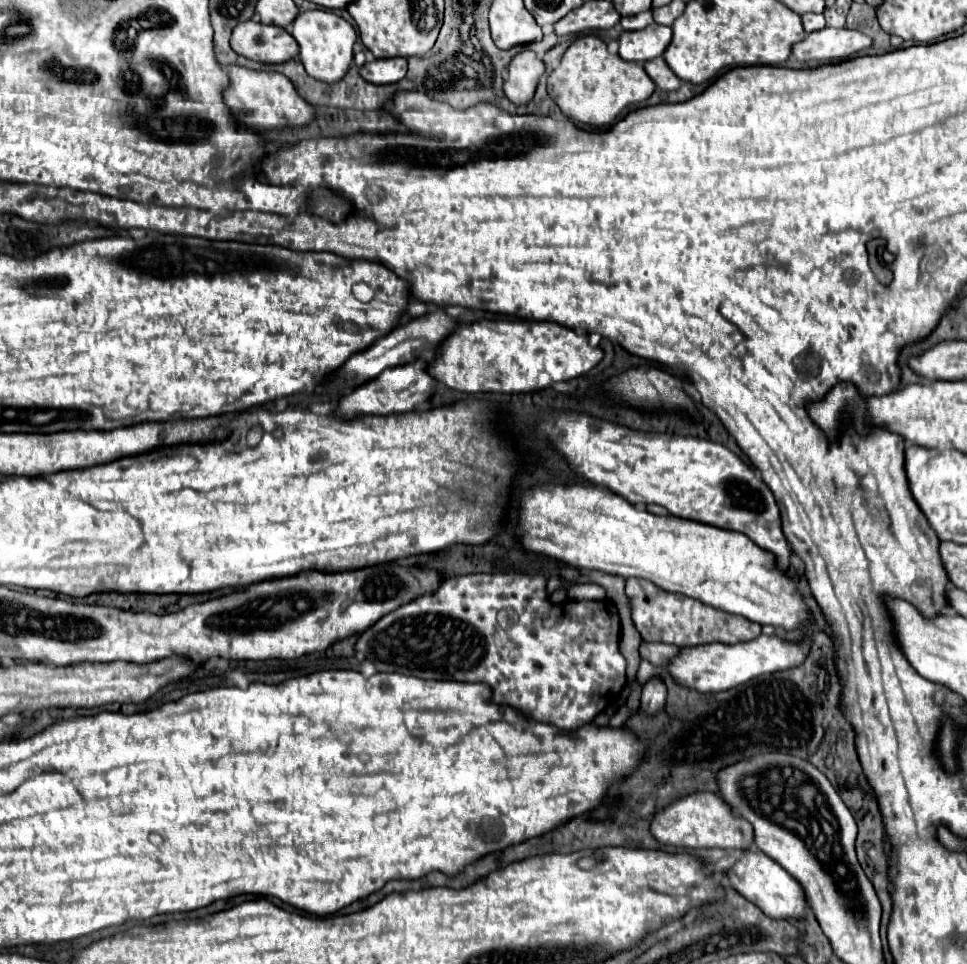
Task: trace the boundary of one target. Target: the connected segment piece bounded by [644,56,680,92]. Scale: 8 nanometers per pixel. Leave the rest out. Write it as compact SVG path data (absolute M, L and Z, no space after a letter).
M660 56L660 58L654 58L654 60L648 60L644 62L644 70L648 72L648 76L654 80L654 84L662 90L676 90L680 86L680 78L674 76L674 72L668 68L666 60Z

